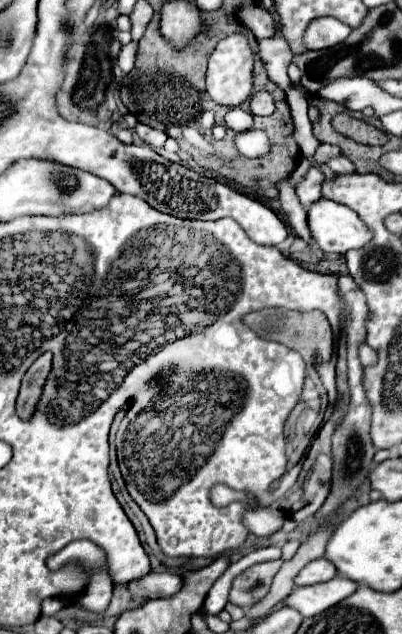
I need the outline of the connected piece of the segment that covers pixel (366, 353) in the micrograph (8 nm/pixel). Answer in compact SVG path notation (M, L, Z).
M360 343L360 347L358 347L358 355L364 367L374 365L378 360L377 353L374 353L366 343Z

